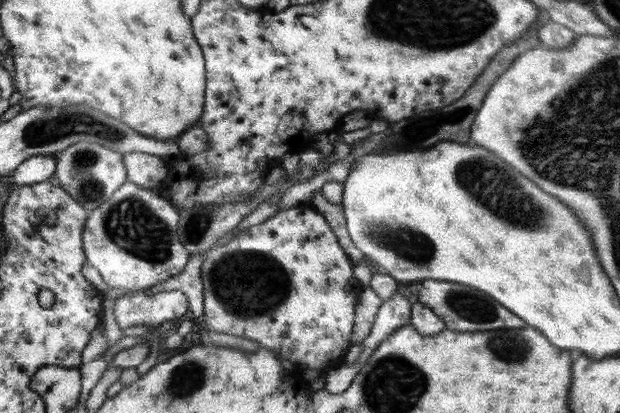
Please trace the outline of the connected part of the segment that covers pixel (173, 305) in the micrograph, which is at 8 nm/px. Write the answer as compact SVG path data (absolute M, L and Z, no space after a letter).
M146 291L127 294L115 300L114 314L120 329L133 325L157 328L164 321L184 318L189 313L185 295L167 291L156 295Z

